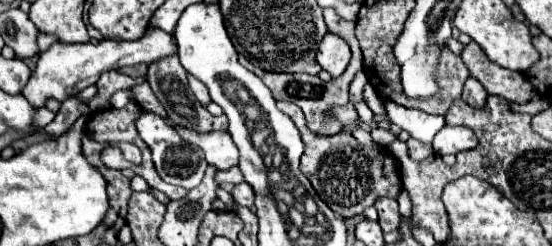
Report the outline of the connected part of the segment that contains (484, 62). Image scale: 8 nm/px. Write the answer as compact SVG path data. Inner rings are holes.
M477 42L467 44L461 58L469 68L471 76L477 78L489 94L495 94L509 102L519 102L519 104L531 100L533 86L527 82L527 78L521 72L511 72L507 68L493 64Z

